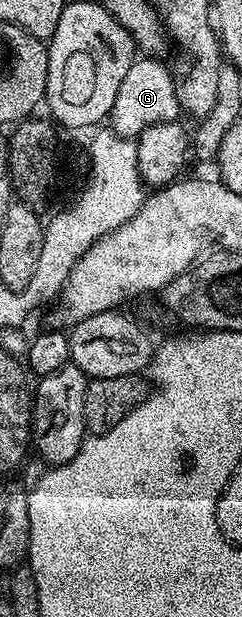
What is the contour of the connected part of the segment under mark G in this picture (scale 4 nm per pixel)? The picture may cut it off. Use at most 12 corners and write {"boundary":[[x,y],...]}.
{"boundary":[[156,56],[130,64],[110,126],[135,139],[182,111]]}

